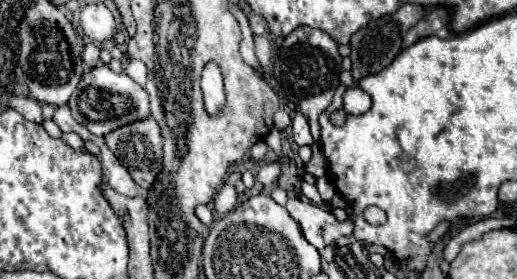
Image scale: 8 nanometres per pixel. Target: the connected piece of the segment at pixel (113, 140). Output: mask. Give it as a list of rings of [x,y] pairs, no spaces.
[[[152,117],[142,119],[140,123],[128,123],[124,127],[118,127],[116,131],[110,131],[108,135],[104,135],[104,143],[116,155],[116,159],[120,159],[120,163],[128,169],[132,179],[142,189],[148,189],[154,183],[156,175],[162,171],[162,135],[160,135],[158,123]]]

